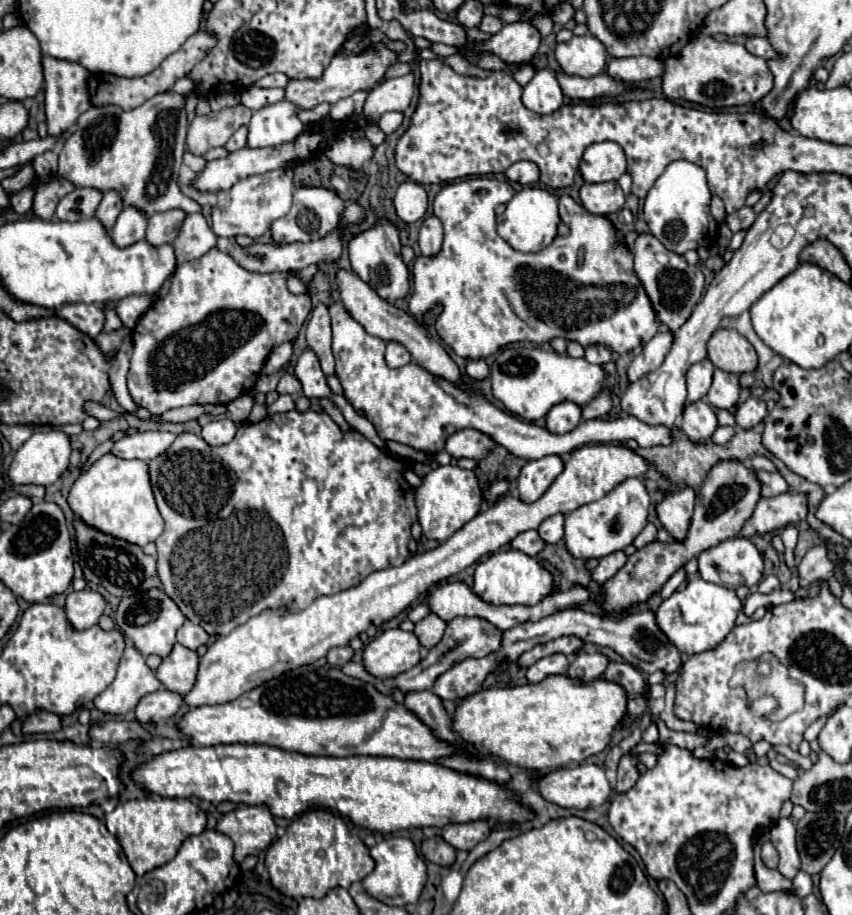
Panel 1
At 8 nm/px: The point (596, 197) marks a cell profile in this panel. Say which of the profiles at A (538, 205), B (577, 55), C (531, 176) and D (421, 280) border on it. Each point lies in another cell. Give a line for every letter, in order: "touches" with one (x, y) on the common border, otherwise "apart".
A: apart
B: apart
C: apart
D: touches (588, 211)

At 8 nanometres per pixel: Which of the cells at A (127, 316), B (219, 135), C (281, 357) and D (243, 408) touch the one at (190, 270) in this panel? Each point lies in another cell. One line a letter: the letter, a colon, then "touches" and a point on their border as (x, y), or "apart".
A: touches (142, 315)
B: apart
C: touches (271, 350)
D: touches (236, 397)

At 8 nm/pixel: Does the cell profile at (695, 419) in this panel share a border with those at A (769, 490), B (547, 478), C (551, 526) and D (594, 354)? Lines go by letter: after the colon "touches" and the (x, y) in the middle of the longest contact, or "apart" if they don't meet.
A: apart
B: apart
C: apart
D: apart

